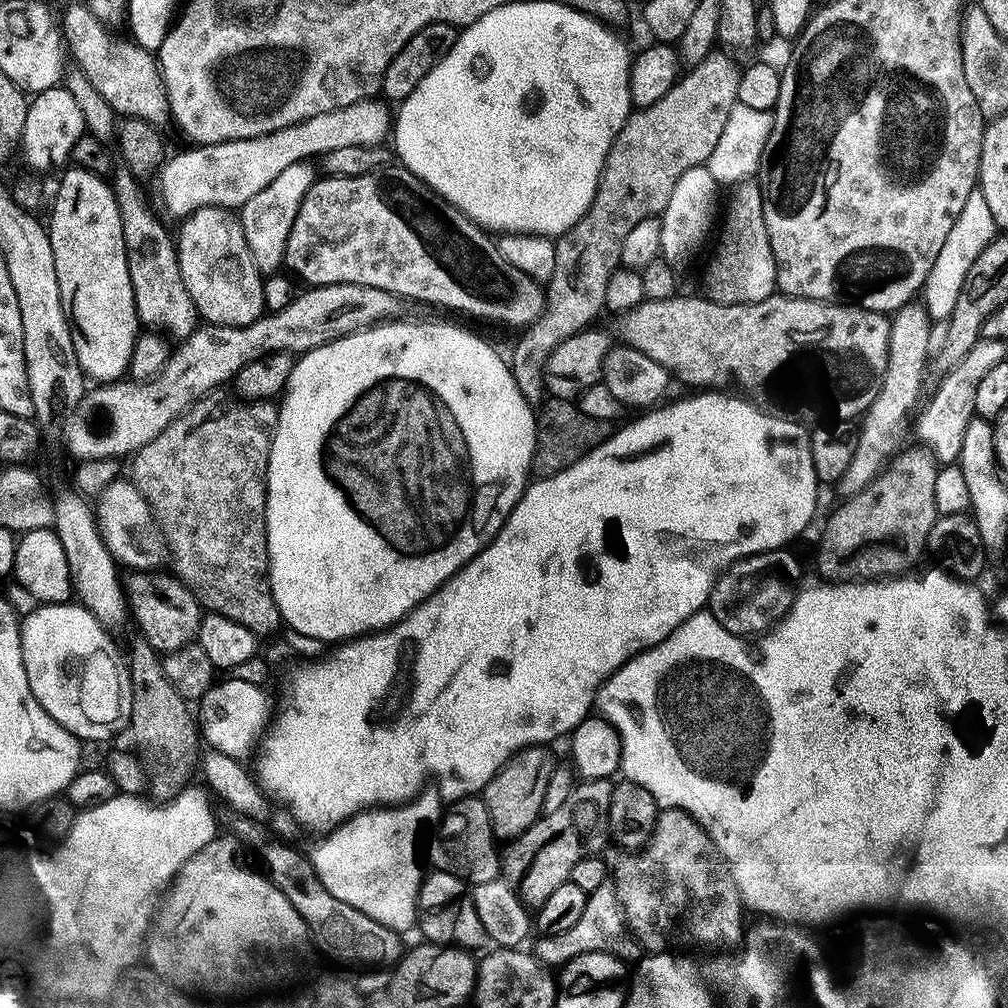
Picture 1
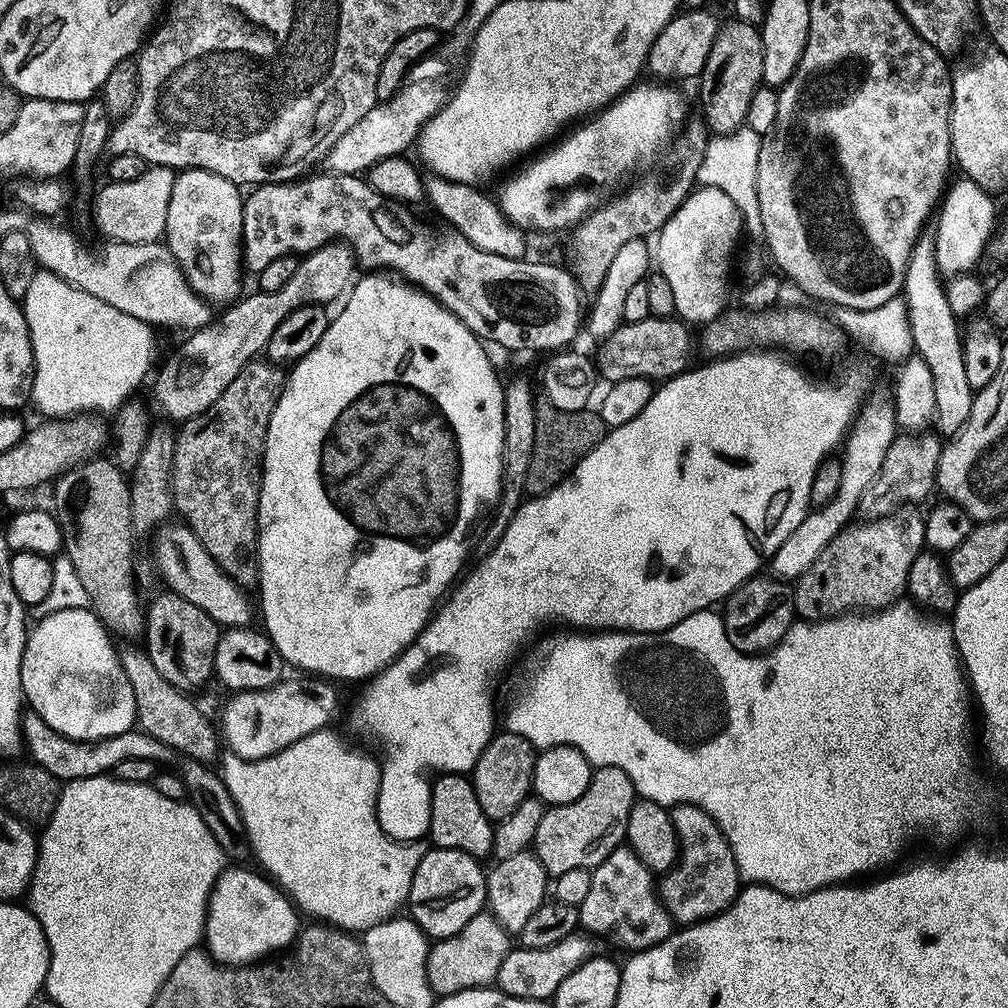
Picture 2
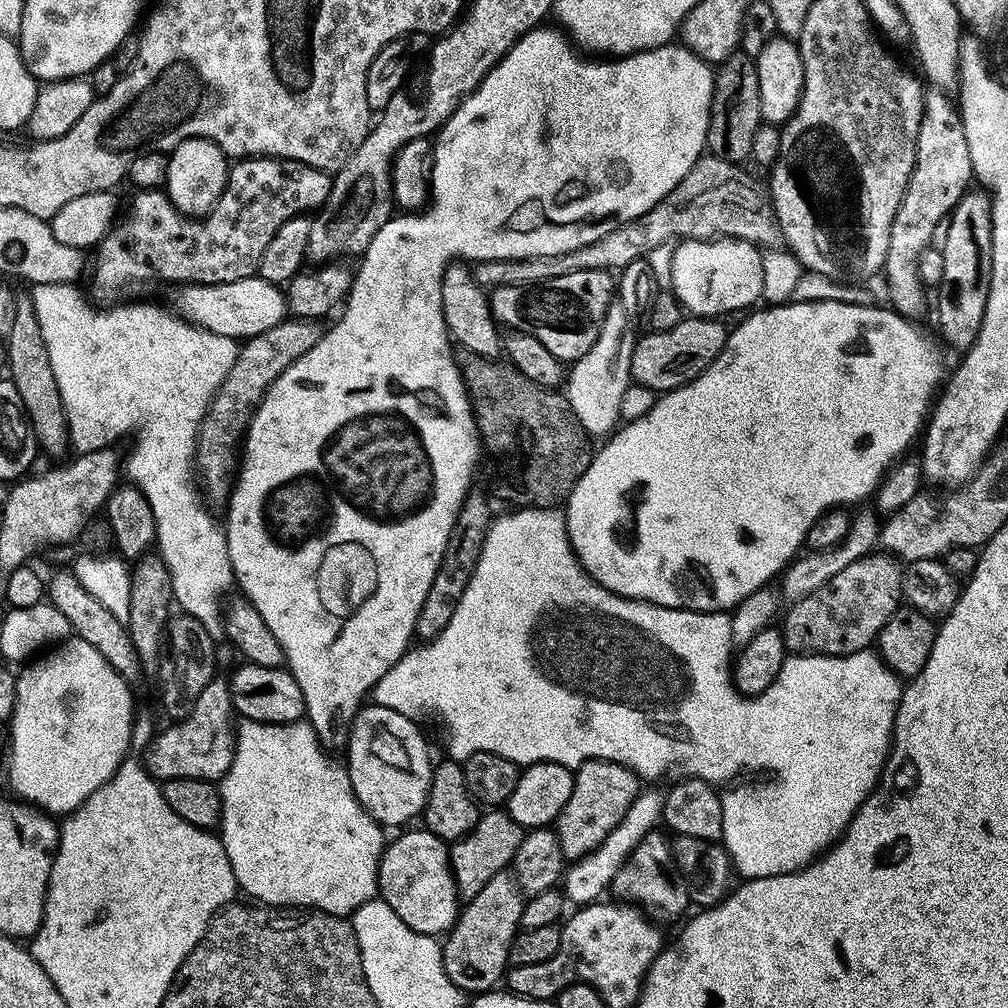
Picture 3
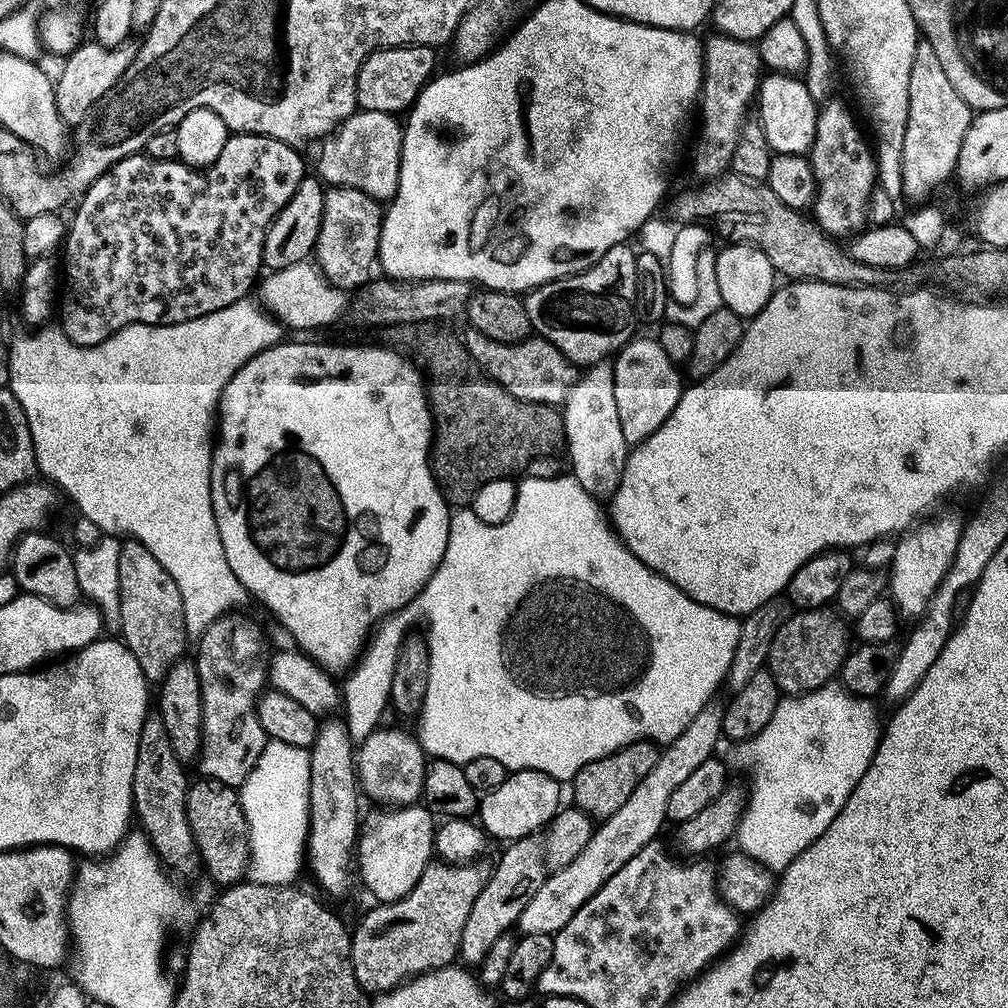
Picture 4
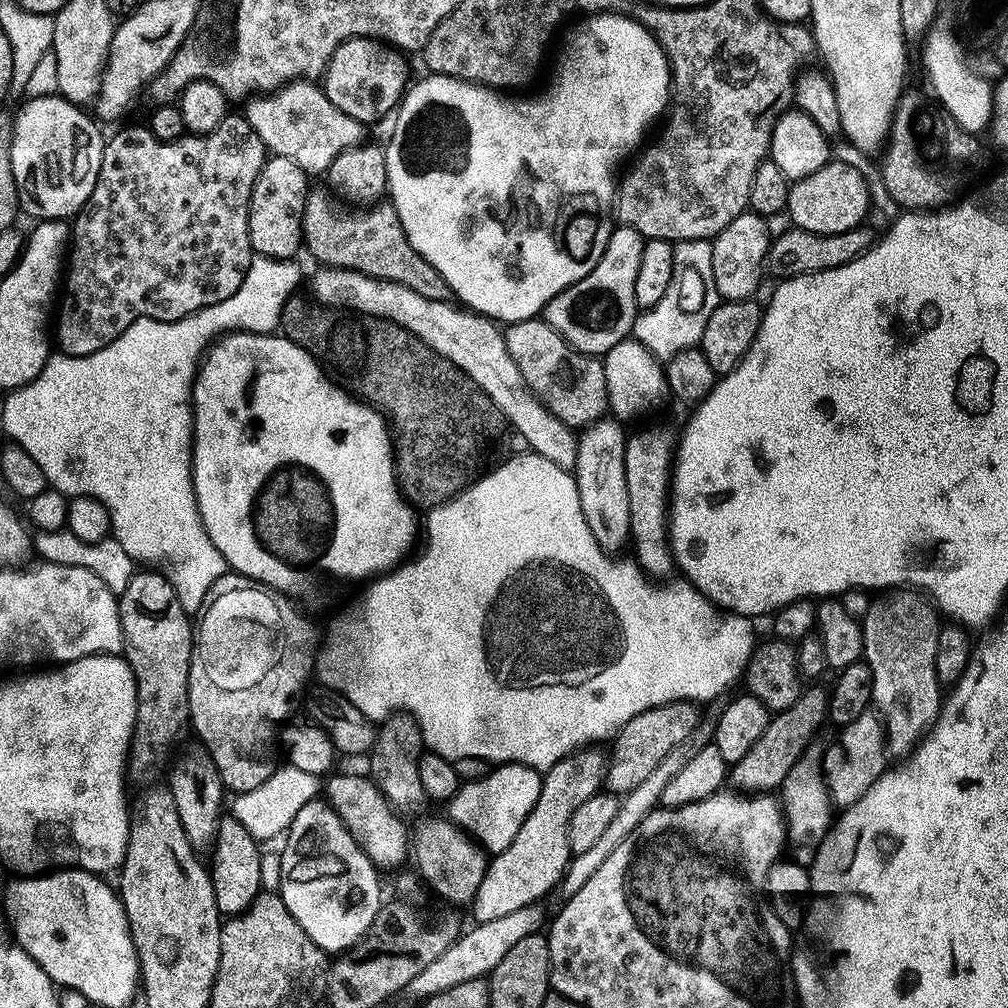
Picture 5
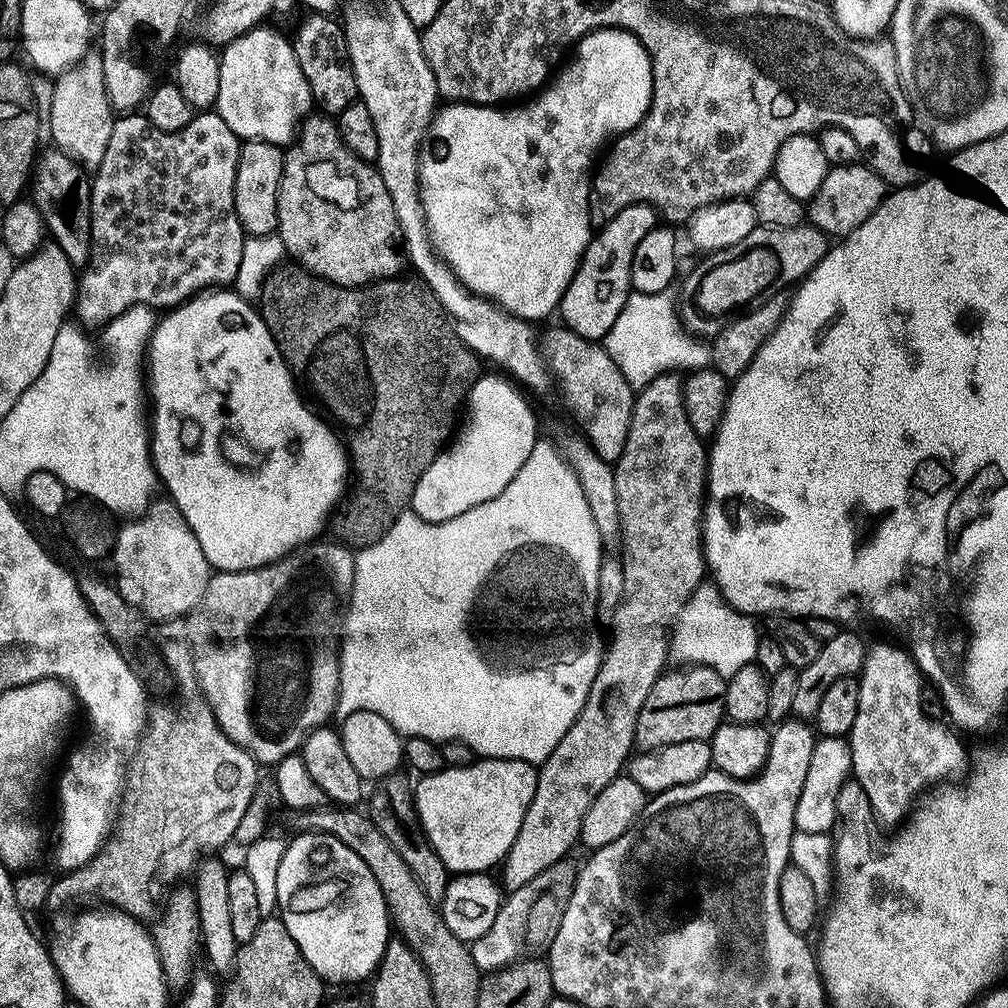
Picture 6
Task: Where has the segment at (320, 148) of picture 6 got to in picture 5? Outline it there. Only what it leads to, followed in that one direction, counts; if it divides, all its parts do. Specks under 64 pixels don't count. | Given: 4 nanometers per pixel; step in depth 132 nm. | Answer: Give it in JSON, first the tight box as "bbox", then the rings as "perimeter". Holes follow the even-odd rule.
{"bbox":[303,187,449,300],"perimeter":[[[313,187],[304,207],[303,247],[306,252],[308,248],[317,265],[345,268],[379,280],[398,282],[398,286],[406,286],[427,300],[449,299],[449,281],[438,274],[438,270],[434,270],[434,266],[430,266],[430,262],[426,262],[426,258],[414,250],[414,246],[410,246],[391,202],[377,202],[367,210],[360,211],[364,213],[335,212],[332,209],[333,193],[324,188]]]}

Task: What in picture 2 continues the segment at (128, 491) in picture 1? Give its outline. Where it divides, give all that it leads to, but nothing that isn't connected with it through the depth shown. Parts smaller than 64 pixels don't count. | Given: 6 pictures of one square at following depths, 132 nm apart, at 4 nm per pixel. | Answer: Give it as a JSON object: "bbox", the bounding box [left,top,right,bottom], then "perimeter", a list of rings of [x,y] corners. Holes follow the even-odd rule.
{"bbox":[152,522,254,628],"perimeter":[[[175,522],[167,523],[155,529],[152,540],[152,556],[155,571],[165,580],[167,587],[179,594],[182,598],[186,598],[186,602],[194,602],[194,606],[198,606],[198,610],[206,610],[206,614],[210,614],[210,618],[214,618],[214,622],[224,628],[246,628],[253,623],[252,608],[254,612],[254,604],[248,601],[249,593],[231,580],[214,562],[214,558],[210,558],[210,554],[206,554],[206,546],[202,546],[202,542],[198,542],[198,538],[191,532],[187,525]]]}

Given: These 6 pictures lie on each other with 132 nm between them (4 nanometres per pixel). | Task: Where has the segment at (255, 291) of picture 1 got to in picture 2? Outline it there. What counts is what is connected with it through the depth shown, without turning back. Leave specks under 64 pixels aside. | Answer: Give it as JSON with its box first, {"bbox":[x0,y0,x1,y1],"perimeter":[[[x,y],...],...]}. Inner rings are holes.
{"bbox":[164,168,243,304],"perimeter":[[[204,168],[179,171],[171,188],[164,227],[165,247],[183,270],[191,288],[214,304],[228,304],[241,295],[243,197],[239,185]]]}

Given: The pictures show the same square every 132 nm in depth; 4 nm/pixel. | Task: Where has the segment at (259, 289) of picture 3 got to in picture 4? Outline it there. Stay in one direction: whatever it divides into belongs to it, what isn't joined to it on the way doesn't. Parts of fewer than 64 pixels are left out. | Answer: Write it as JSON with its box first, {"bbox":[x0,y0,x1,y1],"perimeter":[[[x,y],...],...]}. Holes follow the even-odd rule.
{"bbox":[258,260,349,329],"perimeter":[[[308,260],[298,262],[294,266],[277,268],[269,271],[267,275],[268,277],[261,284],[259,281],[258,300],[285,329],[322,328],[339,316],[341,318],[349,305],[349,297],[345,289],[335,288],[319,267]]]}

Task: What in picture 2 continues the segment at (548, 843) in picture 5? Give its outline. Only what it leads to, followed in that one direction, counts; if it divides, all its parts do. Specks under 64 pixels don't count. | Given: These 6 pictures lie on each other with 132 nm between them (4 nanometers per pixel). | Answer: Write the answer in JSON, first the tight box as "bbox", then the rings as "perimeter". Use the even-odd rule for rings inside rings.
{"bbox":[426,912,510,997],"perimeter":[[[480,912],[458,934],[440,938],[428,949],[426,978],[437,997],[458,994],[471,988],[495,985],[498,970],[502,970],[502,958],[510,950],[510,933],[493,918],[491,912]]]}

